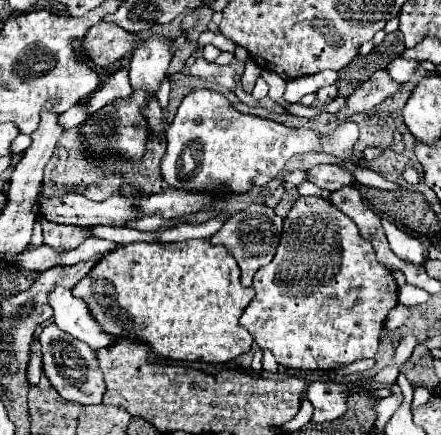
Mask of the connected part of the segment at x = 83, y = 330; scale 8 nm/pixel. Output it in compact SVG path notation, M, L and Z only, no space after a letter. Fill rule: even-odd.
M56 286L48 294L48 304L54 310L52 320L56 322L56 326L68 332L70 336L86 342L92 350L106 348L108 344L112 344L112 336L104 334L98 322L92 322L86 302L80 298L74 298L68 288Z

